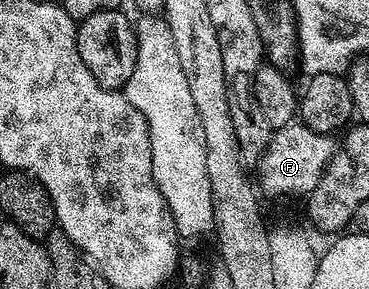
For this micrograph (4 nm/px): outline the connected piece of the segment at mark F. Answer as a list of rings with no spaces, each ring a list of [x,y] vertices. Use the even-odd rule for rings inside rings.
[[[291,123],[273,130],[270,134],[270,146],[263,151],[262,159],[256,165],[256,181],[261,192],[271,193],[274,197],[290,197],[293,193],[309,195],[316,183],[320,183],[322,172],[334,158],[336,141],[333,140],[335,138],[331,134],[317,133],[301,123]]]

